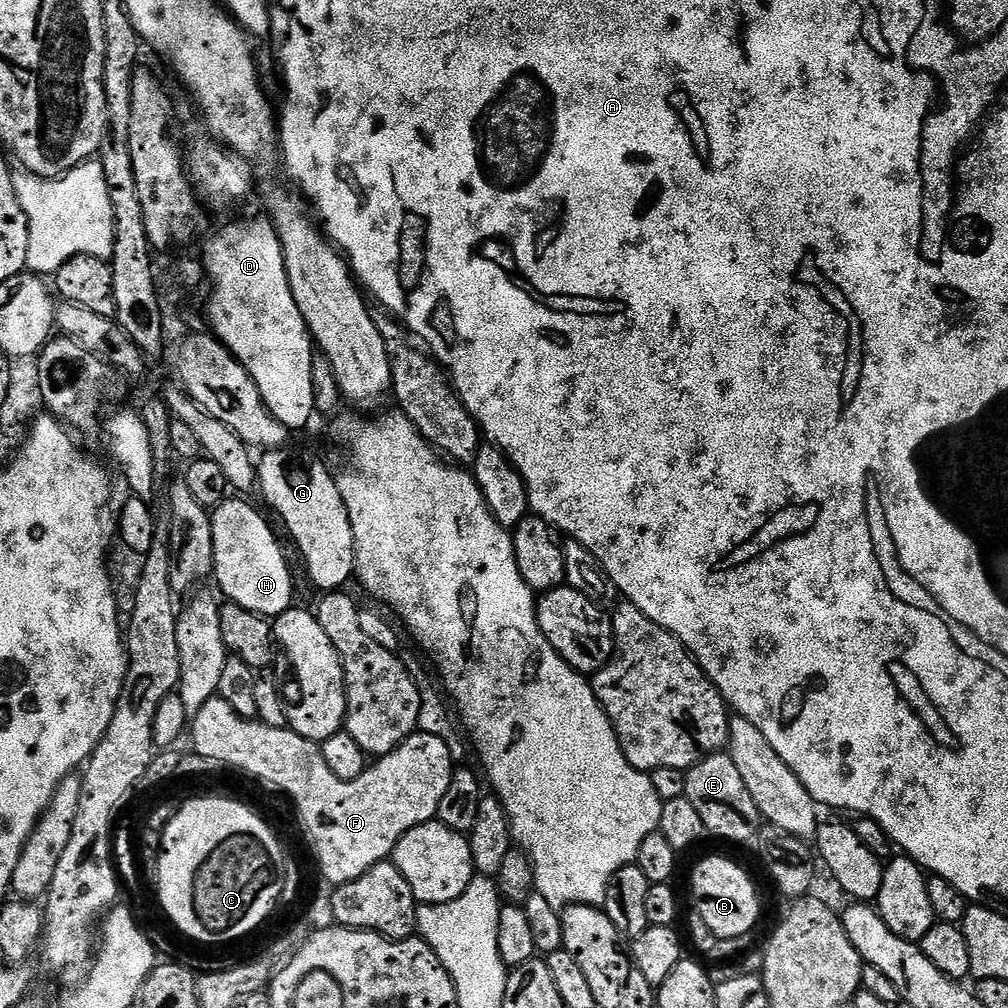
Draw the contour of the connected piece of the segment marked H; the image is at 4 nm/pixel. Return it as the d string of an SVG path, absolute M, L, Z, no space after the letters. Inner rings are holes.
M225 498L219 505L211 509L210 515L212 517L212 529L214 530L214 580L220 583L220 588L225 592L227 599L231 603L242 606L246 610L258 613L259 616L267 616L269 618L275 618L281 616L282 613L288 611L293 607L294 600L292 600L292 572L288 569L288 560L284 557L284 552L280 549L280 544L276 541L276 536L272 533L272 528L268 525L268 520L255 508L252 504L247 504L247 499L244 498Z

